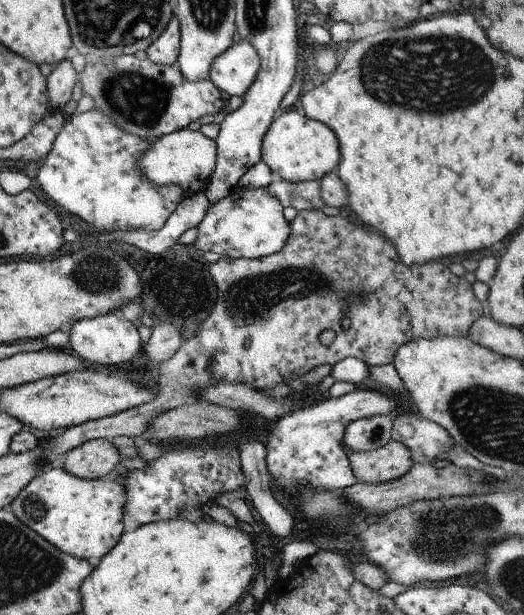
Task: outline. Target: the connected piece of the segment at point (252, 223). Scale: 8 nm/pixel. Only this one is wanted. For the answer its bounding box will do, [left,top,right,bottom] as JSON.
[194,187,290,259]

